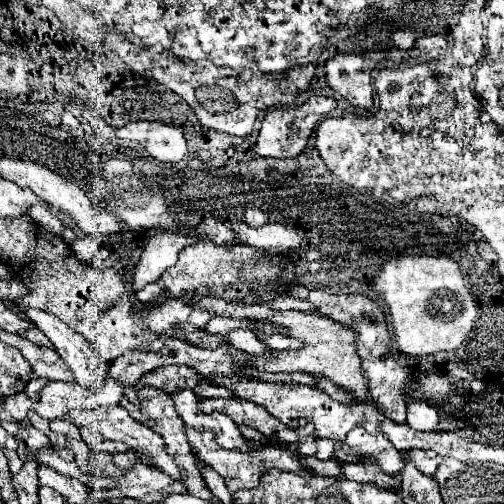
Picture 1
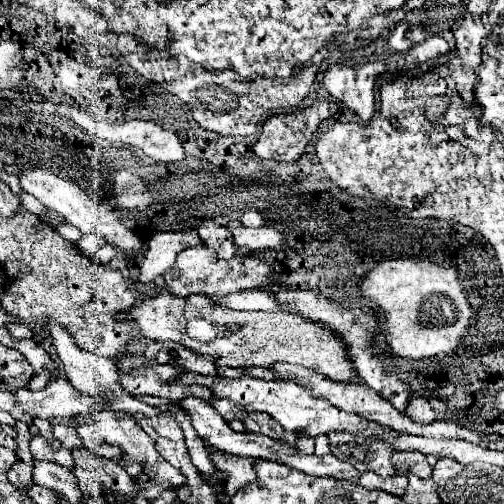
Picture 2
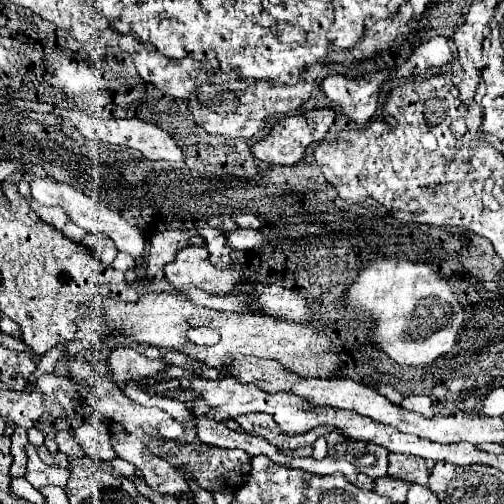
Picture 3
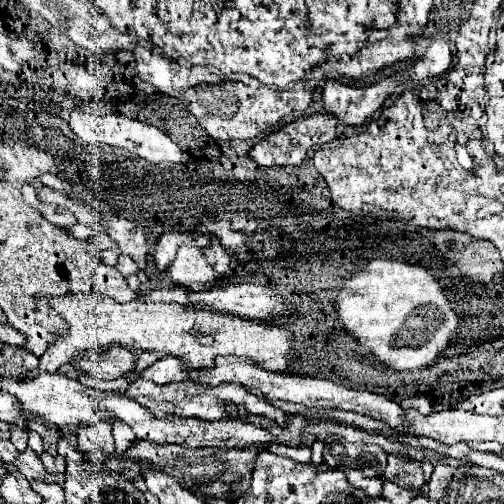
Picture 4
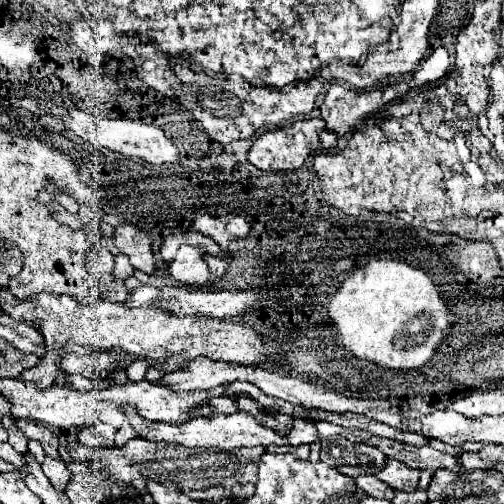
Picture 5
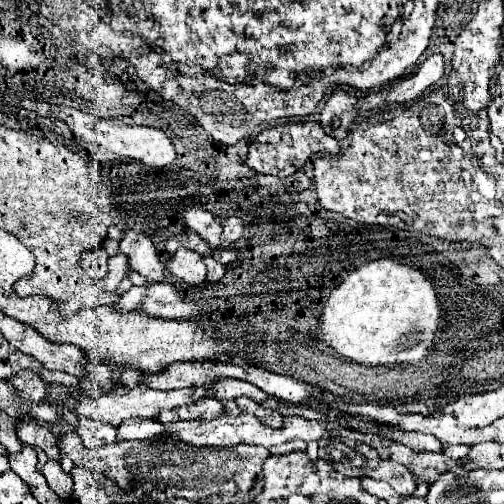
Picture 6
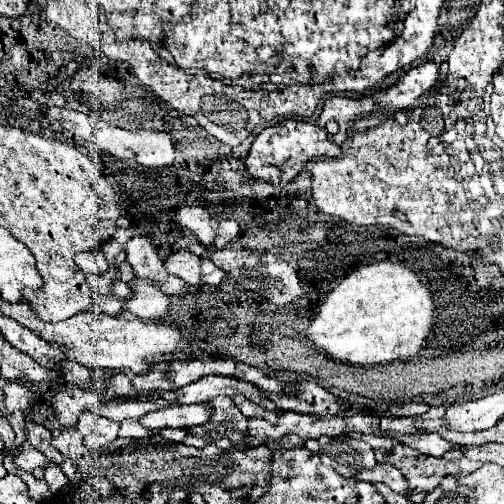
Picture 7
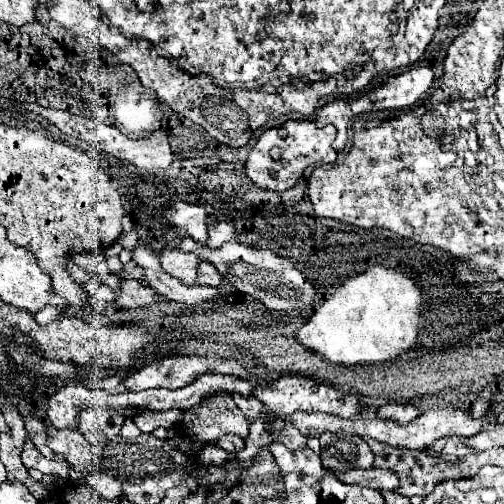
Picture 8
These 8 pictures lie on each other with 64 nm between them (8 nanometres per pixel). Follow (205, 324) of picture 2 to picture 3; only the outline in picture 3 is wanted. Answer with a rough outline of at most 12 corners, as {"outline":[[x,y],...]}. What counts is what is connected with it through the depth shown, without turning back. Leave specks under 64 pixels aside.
{"outline":[[190,328],[188,338],[194,344],[212,346],[218,336],[210,328]]}

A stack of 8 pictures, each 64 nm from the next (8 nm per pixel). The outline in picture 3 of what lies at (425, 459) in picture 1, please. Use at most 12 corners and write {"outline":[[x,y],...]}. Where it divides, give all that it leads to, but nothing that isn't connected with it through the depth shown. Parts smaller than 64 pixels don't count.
{"outline":[[390,454],[388,476],[428,484],[426,460]]}

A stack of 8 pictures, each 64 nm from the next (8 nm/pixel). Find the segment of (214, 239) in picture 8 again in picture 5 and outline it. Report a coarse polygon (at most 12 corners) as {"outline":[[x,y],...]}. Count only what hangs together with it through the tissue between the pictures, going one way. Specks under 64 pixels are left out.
{"outline":[[234,216],[226,230],[236,238],[246,238],[252,224],[242,216]]}

